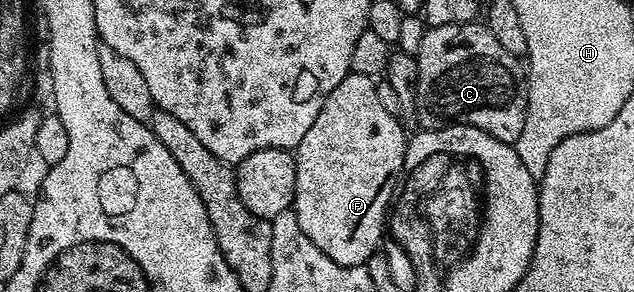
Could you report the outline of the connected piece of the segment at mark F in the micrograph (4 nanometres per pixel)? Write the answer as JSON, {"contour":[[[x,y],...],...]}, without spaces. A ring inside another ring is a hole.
{"contour":[[[348,73],[341,81],[341,85],[337,85],[337,89],[333,89],[333,93],[329,93],[325,105],[321,105],[321,113],[317,113],[317,121],[313,121],[313,125],[309,125],[309,133],[305,133],[305,137],[301,137],[299,146],[294,148],[295,172],[297,173],[295,202],[293,204],[295,216],[305,233],[305,237],[309,237],[309,241],[313,241],[313,245],[317,245],[317,249],[321,249],[321,253],[325,253],[325,257],[337,261],[337,265],[342,267],[364,266],[367,258],[374,251],[380,250],[382,243],[379,242],[383,239],[383,231],[385,235],[385,224],[389,219],[389,208],[399,182],[399,174],[403,171],[403,163],[409,159],[407,155],[408,138],[408,132],[399,122],[396,112],[385,109],[385,105],[381,105],[381,97],[377,97],[376,80],[364,75]]]}

